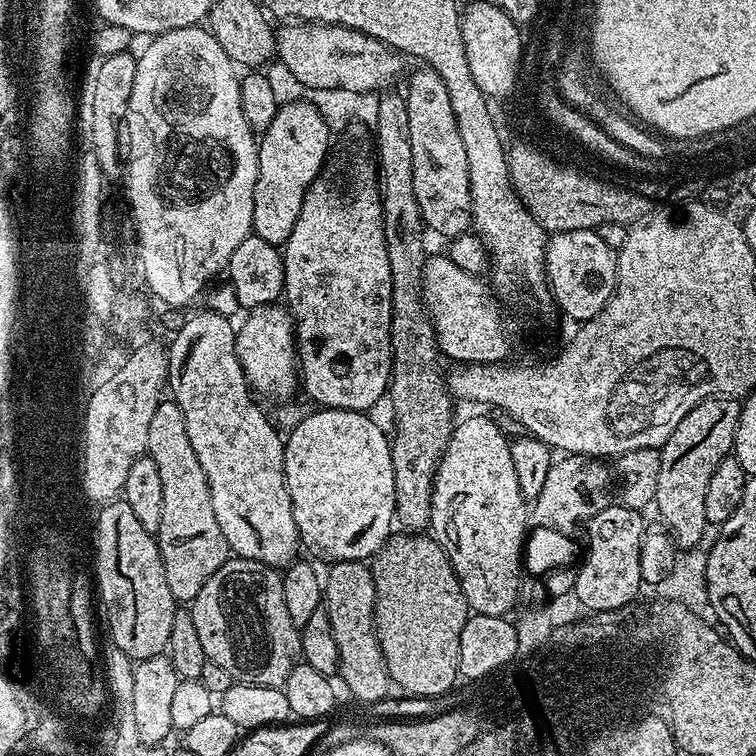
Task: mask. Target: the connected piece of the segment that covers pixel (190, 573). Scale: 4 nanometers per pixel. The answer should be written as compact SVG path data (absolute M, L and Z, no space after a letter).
M165 398L154 411L146 455L158 466L158 475L162 477L162 526L154 535L166 570L166 586L170 586L170 594L177 602L191 602L230 558L230 549L218 518L214 518L210 486L194 455L194 446L190 446L186 418L182 418L182 410L171 398Z

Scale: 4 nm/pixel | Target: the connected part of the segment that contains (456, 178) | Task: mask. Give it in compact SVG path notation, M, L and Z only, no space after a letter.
M432 68L420 69L408 80L408 117L410 118L410 154L413 158L414 196L425 225L440 236L455 238L469 231L472 223L470 170L458 122L450 106L446 82Z

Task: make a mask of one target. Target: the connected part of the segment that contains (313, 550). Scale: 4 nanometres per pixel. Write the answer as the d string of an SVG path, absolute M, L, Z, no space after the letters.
M320 408L309 411L298 426L294 426L287 433L284 440L284 477L286 478L286 490L290 494L290 502L294 510L294 522L300 531L300 543L306 549L309 557L317 556L323 562L335 562L337 560L363 560L371 561L376 553L383 548L388 537L394 532L394 517L396 515L396 487L394 486L394 462L392 461L392 445L390 436L383 427L375 424L368 412L351 412L341 408Z

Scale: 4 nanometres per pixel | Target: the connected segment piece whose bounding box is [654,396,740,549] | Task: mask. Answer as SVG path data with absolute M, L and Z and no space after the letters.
M711 396L709 400L702 401L670 434L670 438L660 449L660 465L658 466L658 490L654 501L654 508L660 511L659 519L663 527L672 534L681 549L692 548L704 536L704 528L709 527L706 518L706 490L710 486L710 477L714 470L718 470L718 462L722 462L732 451L734 442L734 429L738 427L738 414L740 413L740 400L731 396Z

